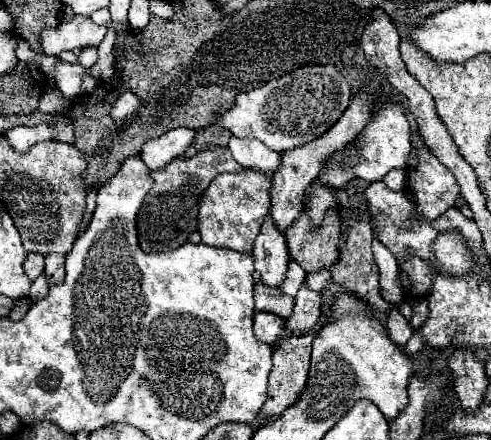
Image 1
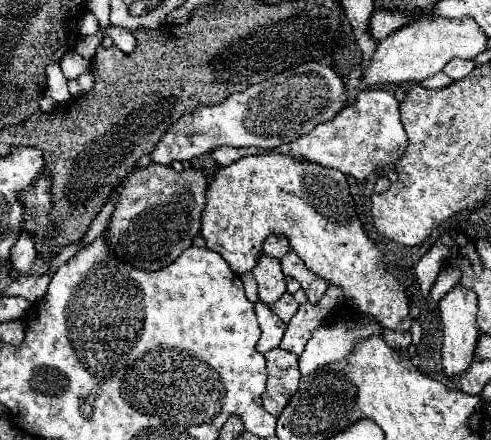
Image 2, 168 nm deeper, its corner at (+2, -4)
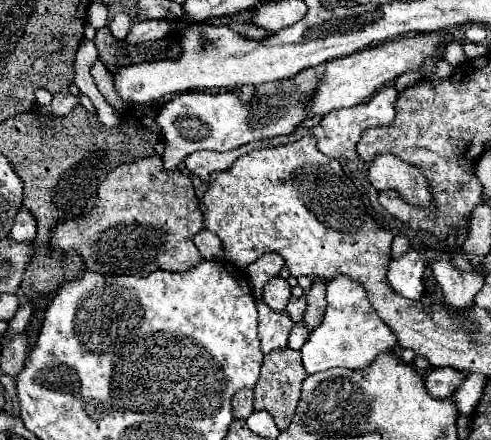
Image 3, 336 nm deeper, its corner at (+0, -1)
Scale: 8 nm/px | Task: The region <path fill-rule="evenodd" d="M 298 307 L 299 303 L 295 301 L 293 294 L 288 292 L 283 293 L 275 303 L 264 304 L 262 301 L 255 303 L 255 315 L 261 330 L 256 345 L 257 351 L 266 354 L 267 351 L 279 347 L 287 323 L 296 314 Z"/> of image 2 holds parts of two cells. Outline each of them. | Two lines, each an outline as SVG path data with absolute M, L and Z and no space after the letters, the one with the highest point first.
M286 292L282 294L282 297L278 301L267 304L267 306L287 324L296 314L299 303L295 301L293 294Z
M262 301L255 303L255 315L261 330L256 349L260 353L266 354L267 351L279 347L287 324Z

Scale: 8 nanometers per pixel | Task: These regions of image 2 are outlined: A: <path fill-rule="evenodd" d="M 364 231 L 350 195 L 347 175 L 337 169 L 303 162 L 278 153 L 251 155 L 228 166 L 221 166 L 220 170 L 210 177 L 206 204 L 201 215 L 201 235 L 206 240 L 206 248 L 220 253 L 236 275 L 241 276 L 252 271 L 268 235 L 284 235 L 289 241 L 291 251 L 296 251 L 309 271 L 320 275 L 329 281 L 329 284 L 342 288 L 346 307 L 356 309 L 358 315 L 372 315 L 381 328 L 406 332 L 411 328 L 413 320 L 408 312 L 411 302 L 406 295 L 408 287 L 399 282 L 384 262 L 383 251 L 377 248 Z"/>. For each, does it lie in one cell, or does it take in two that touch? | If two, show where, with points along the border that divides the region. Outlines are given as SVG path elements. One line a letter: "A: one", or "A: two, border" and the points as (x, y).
A: one

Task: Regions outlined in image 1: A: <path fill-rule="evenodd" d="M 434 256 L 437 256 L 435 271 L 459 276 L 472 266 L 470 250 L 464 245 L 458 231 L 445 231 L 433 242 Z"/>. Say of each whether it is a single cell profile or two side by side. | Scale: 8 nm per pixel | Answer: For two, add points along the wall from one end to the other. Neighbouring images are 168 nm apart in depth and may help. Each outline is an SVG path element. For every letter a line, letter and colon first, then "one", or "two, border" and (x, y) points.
A: one

